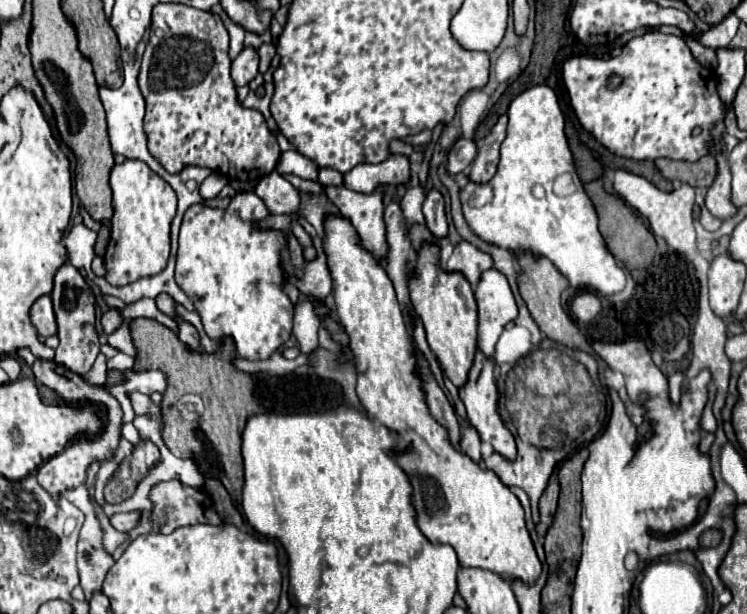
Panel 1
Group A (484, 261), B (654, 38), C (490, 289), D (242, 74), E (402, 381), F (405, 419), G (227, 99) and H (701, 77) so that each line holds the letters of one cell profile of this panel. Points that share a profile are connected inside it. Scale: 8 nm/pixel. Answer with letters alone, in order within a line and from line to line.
A
B H
C
D
E F
G

